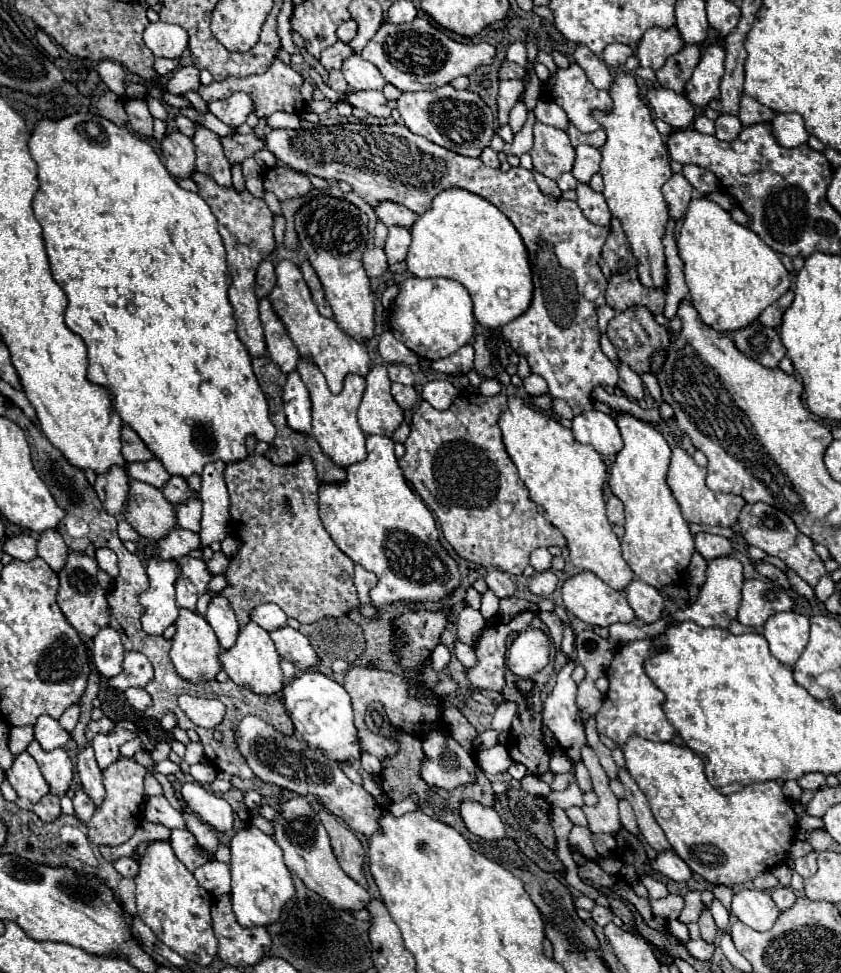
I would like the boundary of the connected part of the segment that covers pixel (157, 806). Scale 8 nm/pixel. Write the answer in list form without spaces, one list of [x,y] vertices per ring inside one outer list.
[[[164,795],[148,797],[144,803],[144,817],[150,823],[160,823],[168,829],[186,829],[186,821],[180,811],[176,811]]]

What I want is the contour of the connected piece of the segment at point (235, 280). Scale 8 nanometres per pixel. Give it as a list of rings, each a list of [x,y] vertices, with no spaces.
[[[194,173],[192,179],[198,183],[200,191],[198,195],[210,205],[212,213],[218,219],[218,231],[222,235],[226,253],[228,253],[228,271],[232,275],[232,285],[228,289],[230,303],[234,307],[234,319],[236,319],[236,335],[248,349],[250,357],[260,357],[266,353],[266,343],[264,343],[264,331],[262,323],[258,319],[258,297],[254,293],[254,279],[256,279],[256,269],[262,259],[266,259],[274,249],[274,237],[272,237],[272,225],[274,217],[268,209],[268,205],[262,199],[252,197],[248,191],[234,191],[226,187],[218,187],[208,175]]]

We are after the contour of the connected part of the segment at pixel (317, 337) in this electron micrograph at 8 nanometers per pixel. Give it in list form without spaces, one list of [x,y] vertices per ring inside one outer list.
[[[280,261],[276,265],[276,275],[278,275],[278,281],[276,281],[272,293],[268,295],[268,301],[272,303],[280,321],[284,323],[300,357],[310,359],[322,371],[322,375],[326,377],[328,387],[334,395],[338,395],[342,391],[346,375],[356,373],[356,375],[366,377],[366,373],[370,371],[370,357],[366,353],[366,345],[348,337],[344,331],[340,331],[338,325],[334,323],[334,319],[322,317],[318,313],[298,265],[294,265],[292,261]]]

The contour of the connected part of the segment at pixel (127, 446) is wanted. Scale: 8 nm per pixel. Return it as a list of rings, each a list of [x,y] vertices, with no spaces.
[[[124,425],[124,429],[122,429],[122,443],[124,443],[122,453],[124,453],[124,459],[128,463],[134,463],[134,461],[150,461],[150,459],[156,457],[144,445],[144,441],[136,435],[136,431],[132,427],[128,427],[128,425]]]

